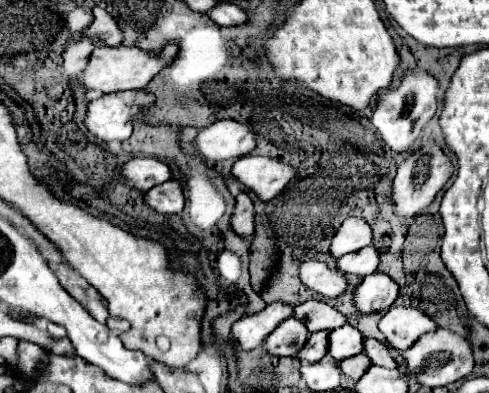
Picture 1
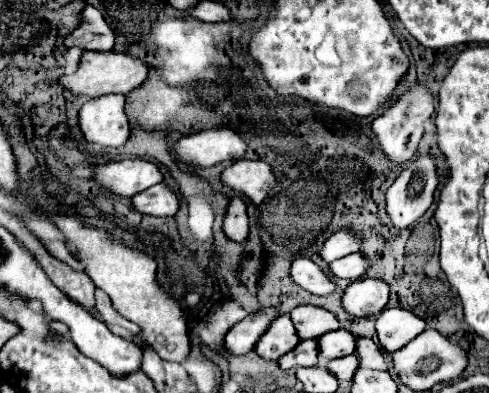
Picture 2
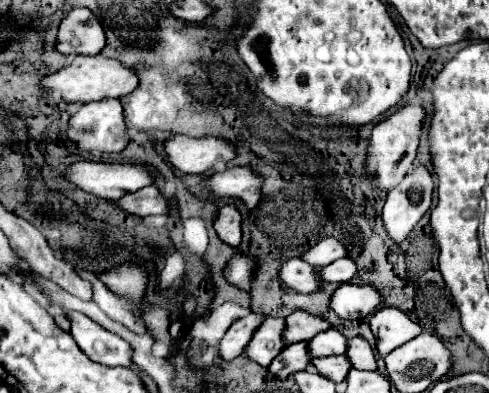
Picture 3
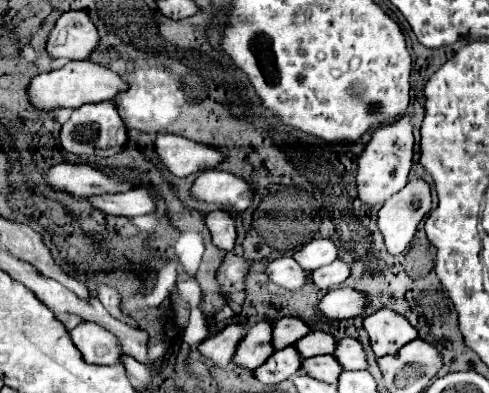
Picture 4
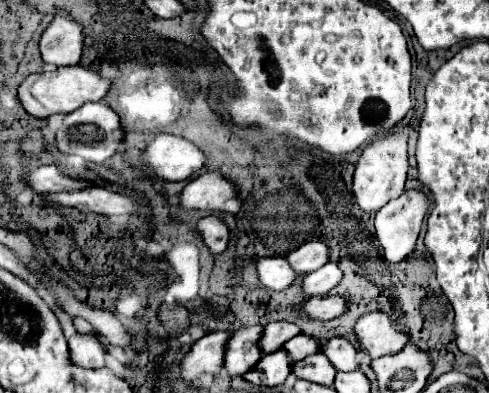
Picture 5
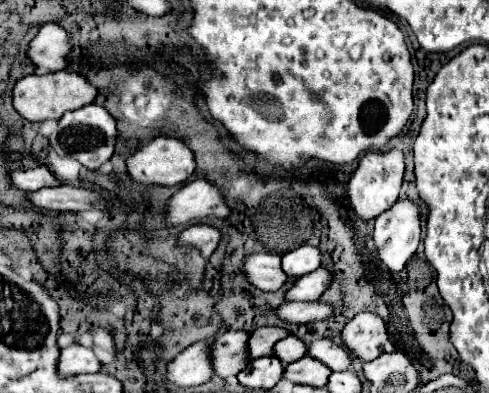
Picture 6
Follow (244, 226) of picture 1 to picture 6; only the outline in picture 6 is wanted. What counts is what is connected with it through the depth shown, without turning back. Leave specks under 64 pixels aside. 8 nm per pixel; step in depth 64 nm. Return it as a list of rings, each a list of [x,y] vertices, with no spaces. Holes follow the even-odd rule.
[[[192,224],[178,234],[180,246],[192,246],[202,252],[204,258],[210,258],[222,240],[222,232],[210,224]]]

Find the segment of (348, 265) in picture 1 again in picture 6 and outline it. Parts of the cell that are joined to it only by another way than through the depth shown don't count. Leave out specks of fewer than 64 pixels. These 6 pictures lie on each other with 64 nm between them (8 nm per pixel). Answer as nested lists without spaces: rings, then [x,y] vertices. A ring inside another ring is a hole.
[[[320,266],[318,270],[300,276],[286,292],[286,300],[318,300],[332,284],[332,270]]]

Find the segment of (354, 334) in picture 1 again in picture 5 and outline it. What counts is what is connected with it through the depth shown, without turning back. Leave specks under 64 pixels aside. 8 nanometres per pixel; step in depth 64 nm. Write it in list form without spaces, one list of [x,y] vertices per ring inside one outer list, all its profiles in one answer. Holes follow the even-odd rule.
[[[298,334],[292,340],[288,340],[284,344],[284,350],[290,352],[292,360],[304,360],[306,356],[316,354],[316,348],[320,348],[320,340],[316,336],[306,336],[306,334]]]

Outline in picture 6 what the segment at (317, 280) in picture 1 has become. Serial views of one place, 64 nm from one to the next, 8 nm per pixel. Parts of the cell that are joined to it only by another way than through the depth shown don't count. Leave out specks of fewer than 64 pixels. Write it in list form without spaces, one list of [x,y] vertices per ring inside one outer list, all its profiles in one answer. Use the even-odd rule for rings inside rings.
[[[252,254],[246,258],[242,266],[242,274],[260,290],[276,292],[284,286],[288,276],[280,270],[280,256],[278,254]]]

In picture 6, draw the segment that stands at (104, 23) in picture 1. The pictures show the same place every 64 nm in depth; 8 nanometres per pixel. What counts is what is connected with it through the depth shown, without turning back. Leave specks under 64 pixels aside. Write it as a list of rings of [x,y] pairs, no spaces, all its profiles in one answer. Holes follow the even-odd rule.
[[[48,22],[30,42],[28,58],[36,64],[36,68],[48,72],[64,70],[70,64],[70,54],[72,54],[70,38],[72,34],[64,26],[56,22]]]

